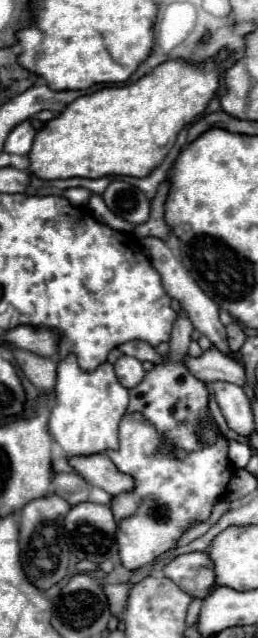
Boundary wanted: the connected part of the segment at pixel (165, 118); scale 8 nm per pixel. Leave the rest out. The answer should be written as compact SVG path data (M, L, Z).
M182 59L166 61L154 69L152 75L138 79L124 87L104 87L90 95L82 95L72 101L58 117L48 121L34 137L34 145L28 153L30 171L40 179L70 179L70 177L146 177L156 165L162 163L166 153L174 147L178 133L184 125L200 117L218 89L218 71L214 61L204 65L188 65Z

